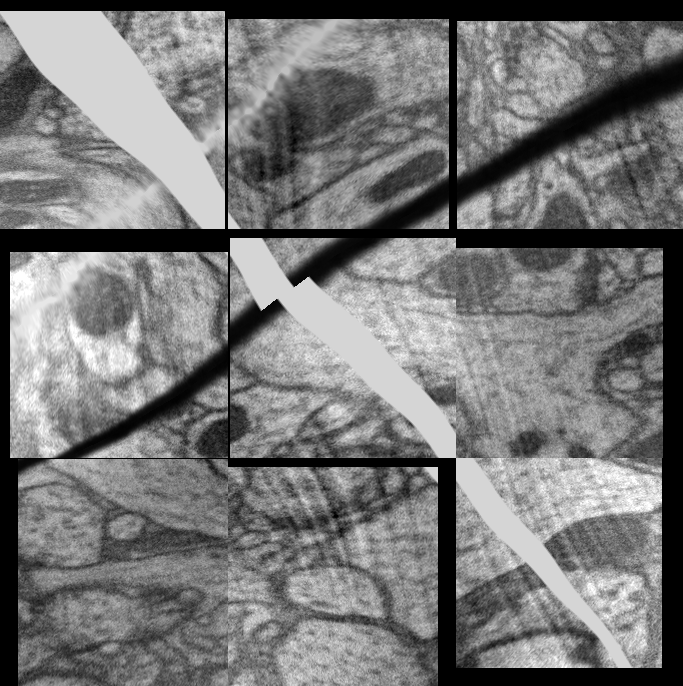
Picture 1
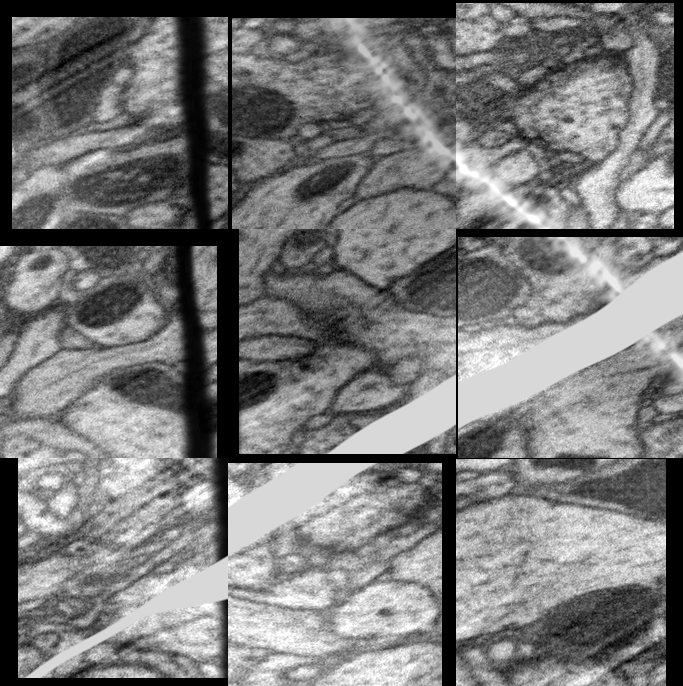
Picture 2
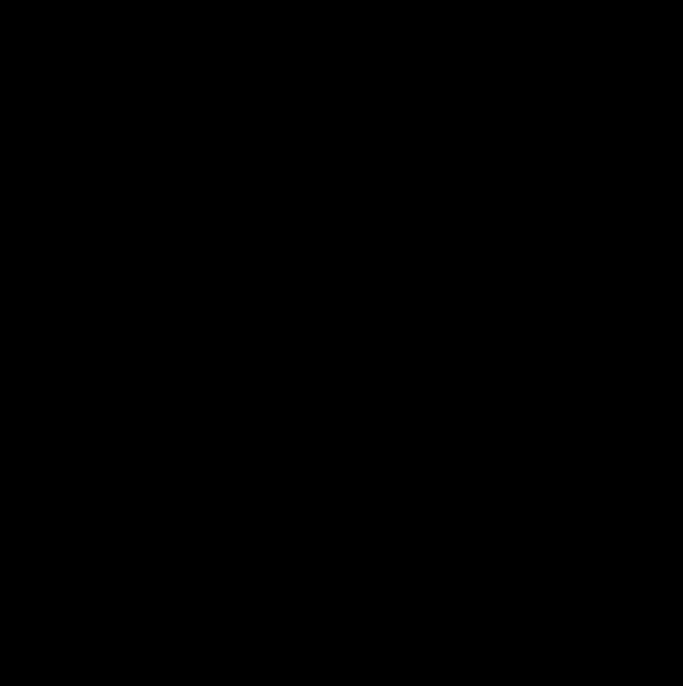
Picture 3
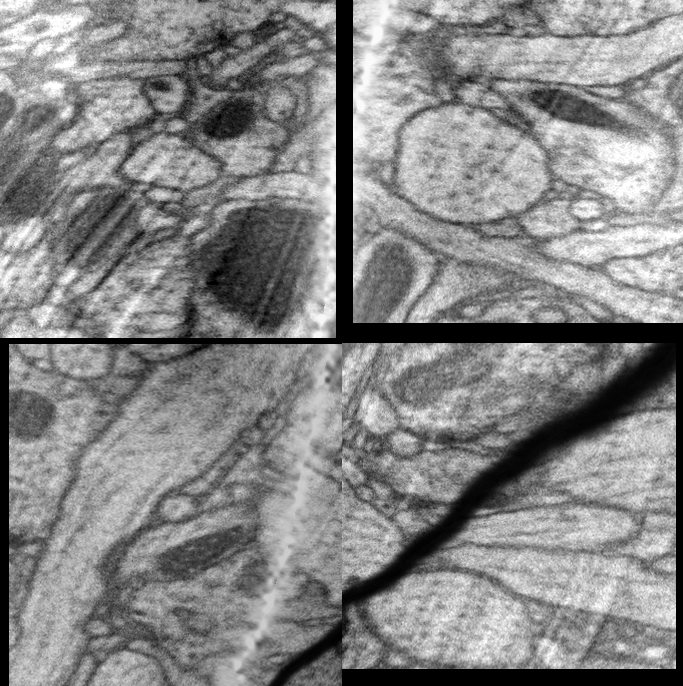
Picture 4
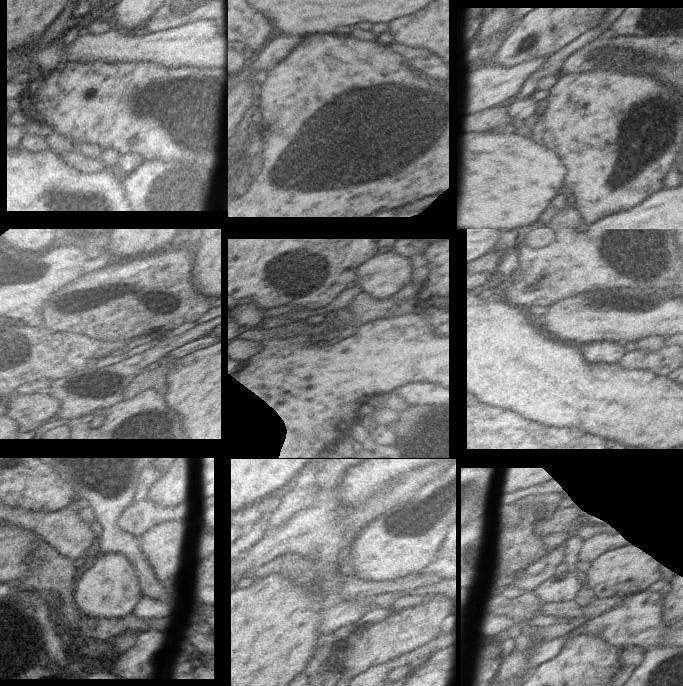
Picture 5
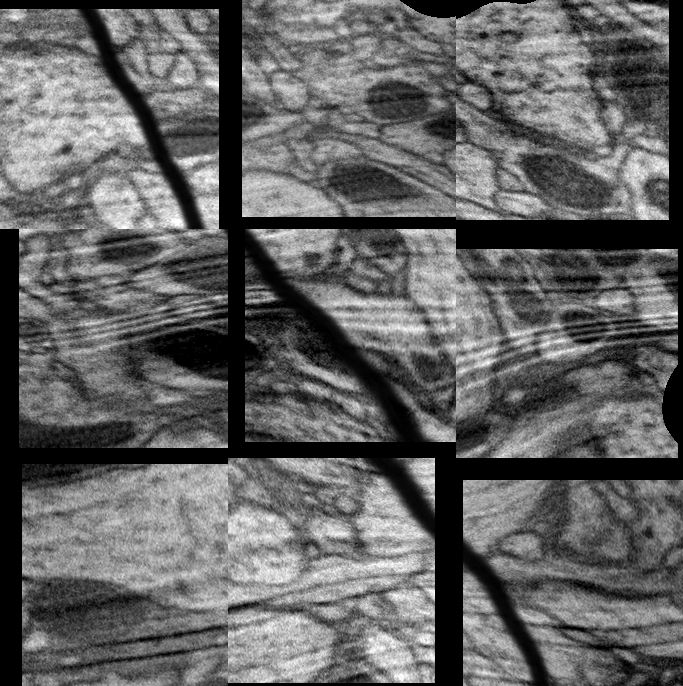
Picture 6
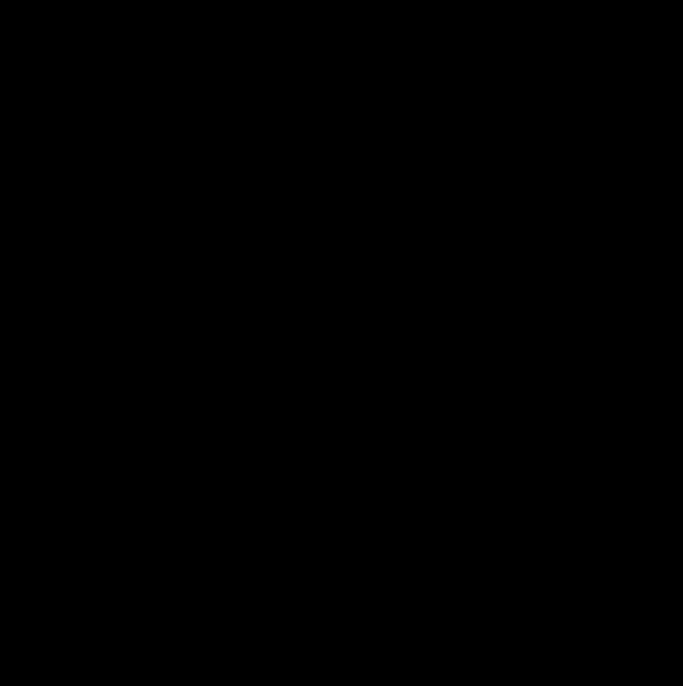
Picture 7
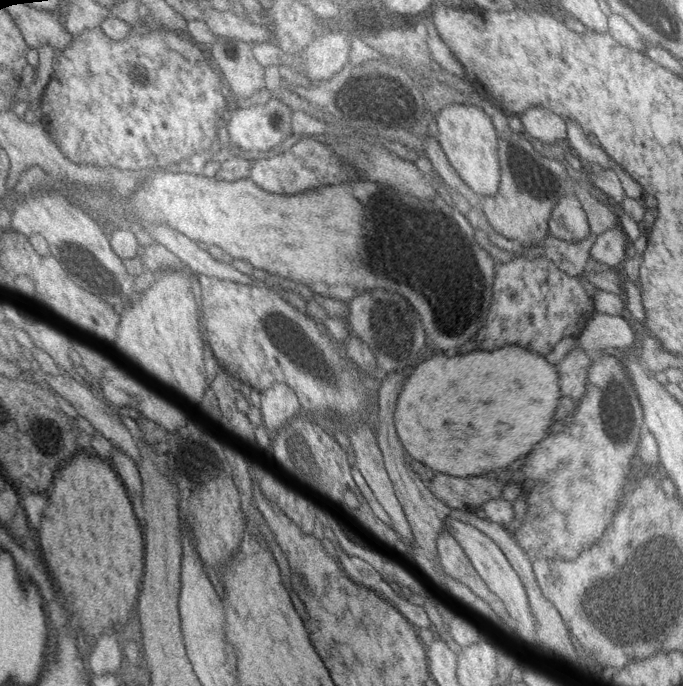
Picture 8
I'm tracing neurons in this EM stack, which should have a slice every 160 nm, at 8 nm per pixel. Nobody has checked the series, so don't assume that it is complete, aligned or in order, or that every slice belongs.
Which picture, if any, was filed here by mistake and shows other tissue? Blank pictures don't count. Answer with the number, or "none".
none

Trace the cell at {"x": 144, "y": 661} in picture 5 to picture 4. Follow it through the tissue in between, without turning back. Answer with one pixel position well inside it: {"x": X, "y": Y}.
{"x": 167, "y": 95}

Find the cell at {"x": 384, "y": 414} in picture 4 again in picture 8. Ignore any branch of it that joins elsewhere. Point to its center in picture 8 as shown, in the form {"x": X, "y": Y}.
{"x": 278, "y": 407}

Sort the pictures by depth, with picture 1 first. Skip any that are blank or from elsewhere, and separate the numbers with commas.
1, 2, 6, 8, 4, 5

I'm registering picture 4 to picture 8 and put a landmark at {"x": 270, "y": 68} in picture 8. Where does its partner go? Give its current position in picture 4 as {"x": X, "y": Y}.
{"x": 3, "y": 314}

